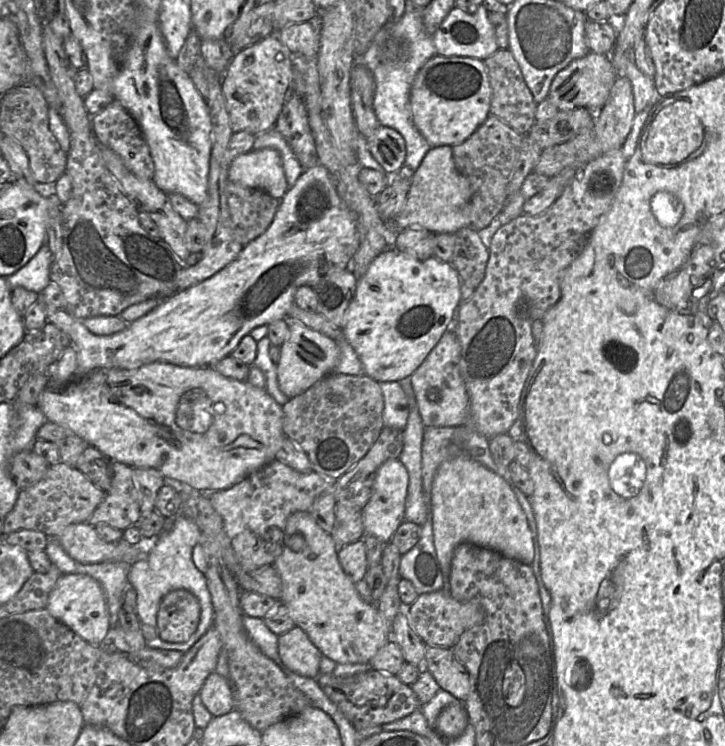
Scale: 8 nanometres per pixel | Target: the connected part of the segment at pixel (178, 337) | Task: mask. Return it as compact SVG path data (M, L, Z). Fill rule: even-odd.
M317 162L313 166L304 169L295 184L290 186L285 195L280 199L277 212L267 230L259 237L246 244L239 255L230 264L210 278L187 289L175 292L173 295L160 302L154 310L129 323L124 330L111 335L95 335L91 333L79 319L65 311L64 308L56 308L53 305L43 305L47 322L53 323L60 330L65 332L70 338L71 345L77 352L77 369L74 377L85 375L98 368L133 369L153 362L166 362L189 367L206 367L226 356L229 356L241 339L244 336L249 335L254 328L261 325L269 325L276 320L288 319L288 311L294 302L296 289L302 285L308 285L313 288L327 274L332 274L345 268L349 268L350 260L356 253L358 245L359 234L356 227L355 217L345 202L337 194L335 185L328 170L320 162Z

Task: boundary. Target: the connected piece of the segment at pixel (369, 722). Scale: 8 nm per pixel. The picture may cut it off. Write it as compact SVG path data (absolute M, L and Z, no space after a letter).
M373 668L349 676L320 673L316 681L356 730L390 723L421 709L421 703L409 685L402 683L395 675Z

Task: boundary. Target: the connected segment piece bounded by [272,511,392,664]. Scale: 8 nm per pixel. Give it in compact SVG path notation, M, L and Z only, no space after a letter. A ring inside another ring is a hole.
M299 511L292 513L287 521L284 529L284 540L283 540L283 549L280 555L276 558L272 564L273 568L277 571L281 579L281 596L278 603L283 604L288 609L292 619L295 622L295 626L301 628L309 637L311 642L320 650L323 656L328 657L337 664L355 664L355 663L369 663L370 660L375 656L378 650L383 647L389 640L391 640L391 629L387 621L377 609L376 605L366 603L361 599L358 592L356 591L355 584L346 576L343 571L339 560L338 560L338 549L335 545L335 542L332 538L331 533L324 531L313 519L309 511ZM292 534L300 534L304 538L304 546L301 550L295 551L290 548L288 541L291 540Z

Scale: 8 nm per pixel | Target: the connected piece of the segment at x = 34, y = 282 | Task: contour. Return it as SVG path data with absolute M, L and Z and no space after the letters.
M44 243L22 268L6 277L11 291L15 287L23 287L40 294L50 282L52 261L53 256L47 243Z

